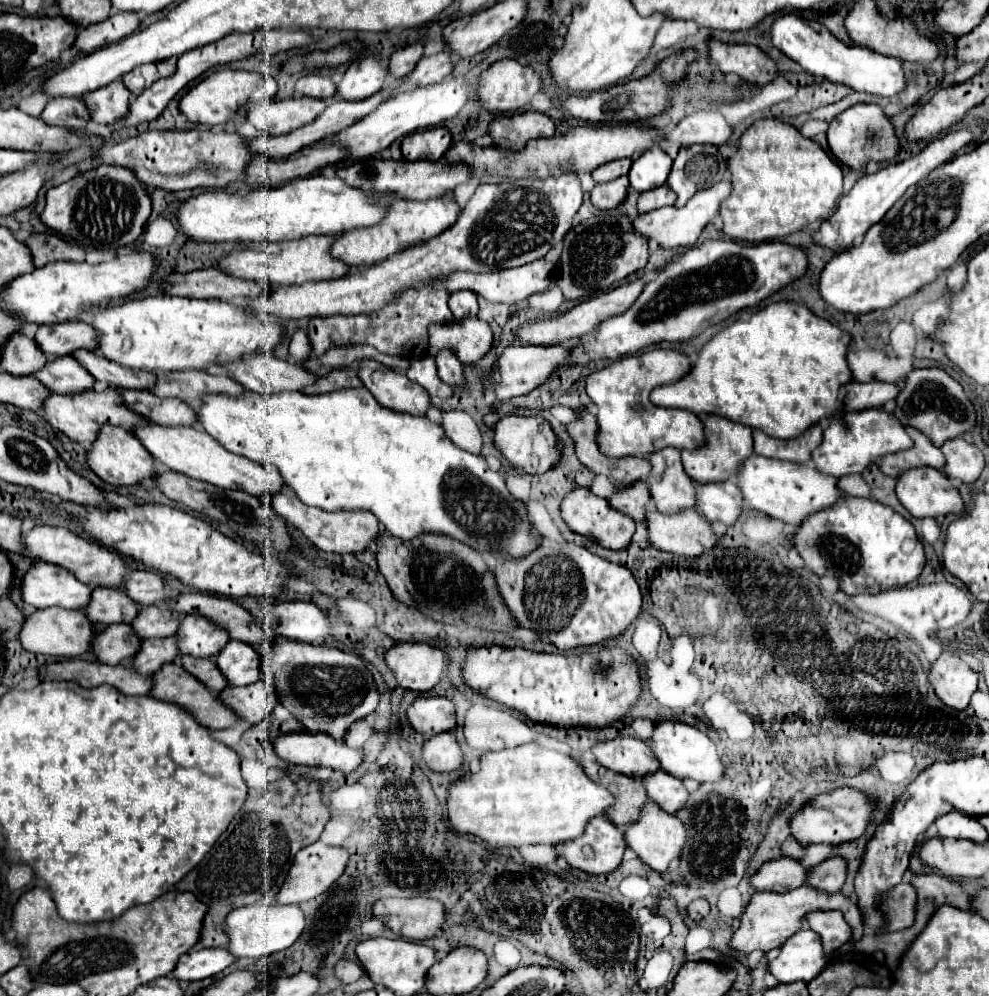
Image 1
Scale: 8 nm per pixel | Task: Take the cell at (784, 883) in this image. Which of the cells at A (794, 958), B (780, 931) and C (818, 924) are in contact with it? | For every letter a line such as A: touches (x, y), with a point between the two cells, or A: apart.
A: apart
B: touches (781, 892)
C: apart

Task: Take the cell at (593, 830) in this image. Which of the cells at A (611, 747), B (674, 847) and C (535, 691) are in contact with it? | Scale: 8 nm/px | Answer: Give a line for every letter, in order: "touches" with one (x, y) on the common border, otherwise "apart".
A: apart
B: touches (625, 839)
C: apart

